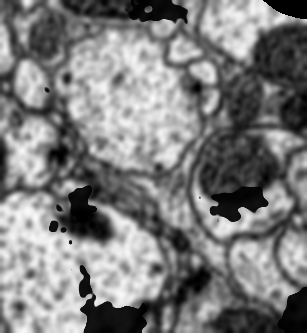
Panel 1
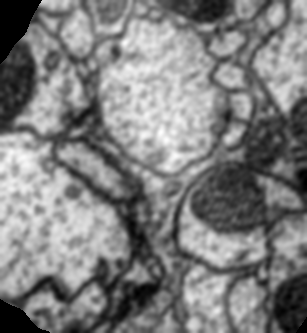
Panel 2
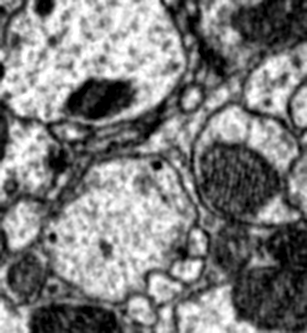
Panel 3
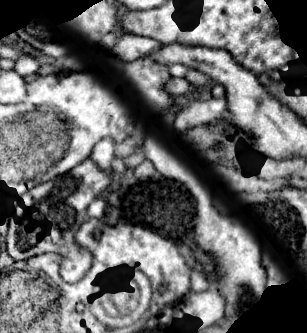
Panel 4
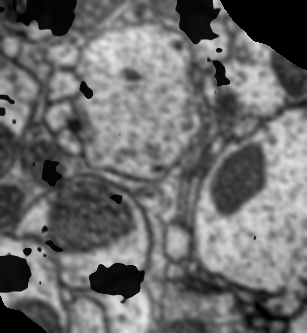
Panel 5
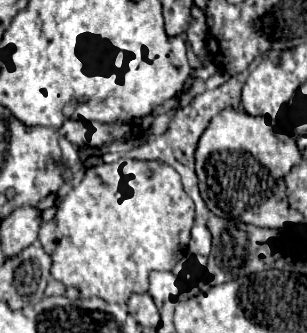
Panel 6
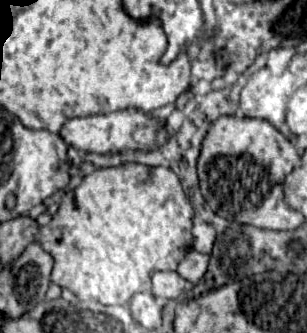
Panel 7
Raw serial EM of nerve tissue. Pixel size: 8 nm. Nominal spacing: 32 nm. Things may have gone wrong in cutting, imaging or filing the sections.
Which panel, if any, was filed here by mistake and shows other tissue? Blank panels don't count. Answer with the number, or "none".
4

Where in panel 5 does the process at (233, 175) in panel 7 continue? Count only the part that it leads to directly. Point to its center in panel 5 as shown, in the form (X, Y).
(97, 233)

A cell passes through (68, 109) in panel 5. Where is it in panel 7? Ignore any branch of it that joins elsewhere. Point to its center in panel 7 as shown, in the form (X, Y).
(193, 267)

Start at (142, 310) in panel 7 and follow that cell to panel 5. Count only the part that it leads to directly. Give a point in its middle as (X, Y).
(64, 54)

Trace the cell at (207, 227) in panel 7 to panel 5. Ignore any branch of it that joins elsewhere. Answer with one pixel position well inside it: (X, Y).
(69, 143)

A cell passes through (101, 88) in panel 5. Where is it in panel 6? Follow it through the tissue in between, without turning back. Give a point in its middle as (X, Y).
(128, 218)

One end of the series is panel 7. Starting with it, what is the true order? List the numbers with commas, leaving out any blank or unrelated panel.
7, 2, 6, 1, 3, 5

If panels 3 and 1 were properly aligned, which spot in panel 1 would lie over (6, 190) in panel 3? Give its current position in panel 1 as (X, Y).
(11, 119)

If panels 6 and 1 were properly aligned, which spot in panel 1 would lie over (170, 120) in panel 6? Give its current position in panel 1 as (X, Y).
(161, 215)

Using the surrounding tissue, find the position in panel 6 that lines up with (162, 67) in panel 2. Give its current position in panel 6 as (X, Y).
(105, 254)

